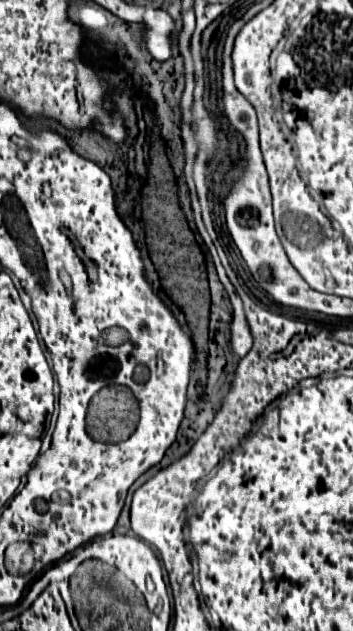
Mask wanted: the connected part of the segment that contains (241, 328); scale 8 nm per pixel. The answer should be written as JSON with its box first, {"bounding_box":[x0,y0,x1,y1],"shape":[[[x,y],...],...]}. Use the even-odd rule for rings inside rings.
{"bounding_box":[224,280,252,358],"shape":[[[224,280],[224,286],[230,294],[230,300],[232,300],[232,306],[234,306],[234,320],[232,320],[232,348],[234,352],[242,358],[248,354],[248,350],[252,348],[252,332],[250,332],[250,326],[248,326],[248,320],[244,316],[244,304],[242,300],[238,298],[238,294],[234,292],[234,286],[230,284],[230,280]]]}

